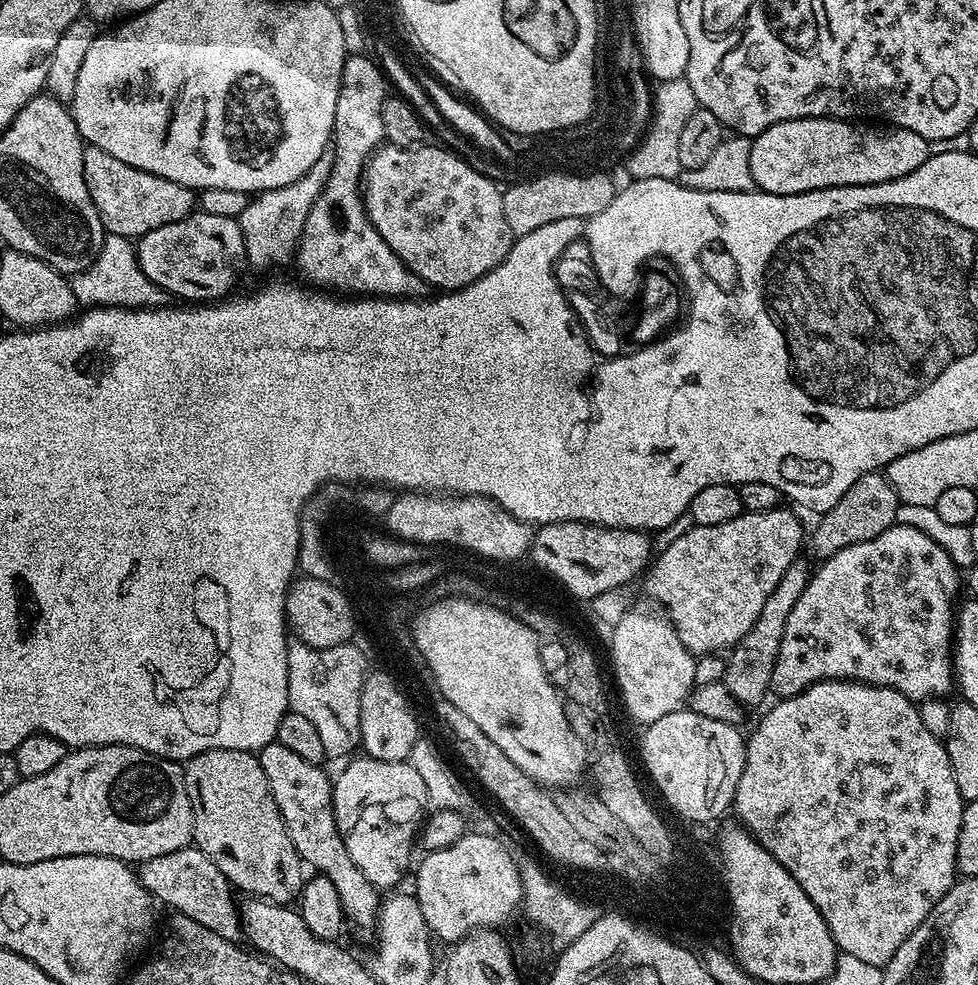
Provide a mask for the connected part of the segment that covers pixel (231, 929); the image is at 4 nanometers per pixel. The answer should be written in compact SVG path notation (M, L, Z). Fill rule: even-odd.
M195 846L179 848L170 854L158 854L158 858L150 858L141 863L138 875L142 886L147 890L153 901L169 904L173 913L180 913L192 918L199 925L221 935L230 941L239 941L242 936L242 921L238 911L238 900L232 897L233 885L228 879L202 854Z

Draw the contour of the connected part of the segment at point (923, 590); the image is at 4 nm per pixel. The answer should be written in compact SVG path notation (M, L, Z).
M896 522L891 528L888 528L878 534L877 537L870 538L869 541L858 542L856 545L846 546L845 549L838 550L832 556L829 556L820 565L821 568L811 573L808 577L808 585L806 590L802 594L802 598L798 598L798 602L794 602L794 610L790 610L790 618L786 618L786 634L782 634L782 646L778 646L778 658L774 662L774 674L772 675L771 691L777 692L776 696L790 697L798 695L804 688L810 687L814 683L818 683L819 680L859 680L862 684L881 684L884 688L893 688L898 690L908 700L913 702L923 702L925 700L935 700L937 698L947 697L948 691L953 691L954 688L954 604L952 608L952 595L955 594L959 588L962 588L962 572L959 567L951 560L950 554L946 552L933 538L930 538L930 534L923 528L915 528L912 524L902 524L902 522Z

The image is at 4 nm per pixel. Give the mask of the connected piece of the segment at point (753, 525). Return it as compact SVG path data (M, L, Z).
M781 506L774 510L766 510L765 512L743 512L738 518L734 518L730 522L718 522L714 526L688 526L681 536L676 536L664 548L664 553L657 555L651 561L650 567L643 573L644 592L648 596L653 596L659 607L666 613L667 619L671 620L674 630L678 634L678 638L682 642L682 646L686 646L686 650L693 656L699 658L712 653L723 653L725 650L731 649L750 630L750 626L754 626L754 622L758 622L758 614L762 614L762 606L766 606L766 598L770 598L770 594L774 594L774 586L778 586L778 582L782 582L782 574L786 574L786 570L801 555L800 543L805 543L806 530L800 525L800 520L791 512L793 509L788 506Z

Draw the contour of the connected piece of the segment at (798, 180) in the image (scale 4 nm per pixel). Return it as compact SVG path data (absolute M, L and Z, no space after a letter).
M811 116L770 126L751 141L749 162L753 185L762 192L789 196L819 188L845 188L848 184L881 184L918 170L918 166L928 160L930 141L922 138L922 134L895 126L867 128L859 124L850 120L834 120L830 116Z

